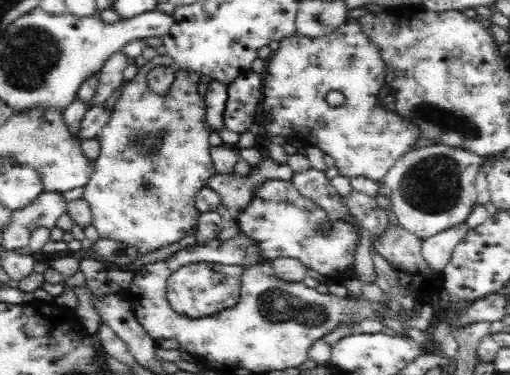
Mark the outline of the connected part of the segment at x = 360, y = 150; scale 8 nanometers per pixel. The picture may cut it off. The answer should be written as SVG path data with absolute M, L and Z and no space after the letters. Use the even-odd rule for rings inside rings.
M347 20L341 28L333 34L321 38L307 38L295 34L291 38L281 40L280 48L273 52L273 57L267 64L266 75L263 80L263 104L261 110L266 115L266 134L281 136L281 138L298 138L304 145L316 146L324 154L335 159L339 174L343 176L367 178L381 183L385 173L392 164L402 157L412 143L420 137L412 124L403 122L389 107L379 108L376 105L376 95L384 85L383 63L379 51L367 40L360 31L357 20ZM329 90L341 90L345 101L340 107L331 107L325 101L325 94Z

